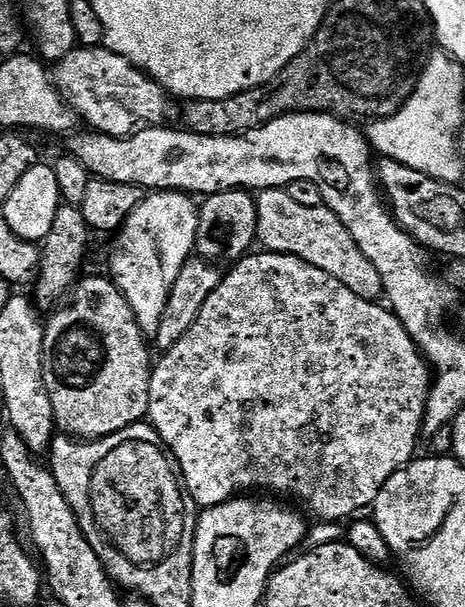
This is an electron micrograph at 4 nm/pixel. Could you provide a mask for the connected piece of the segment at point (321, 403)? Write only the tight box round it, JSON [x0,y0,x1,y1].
[147,252,434,523]

